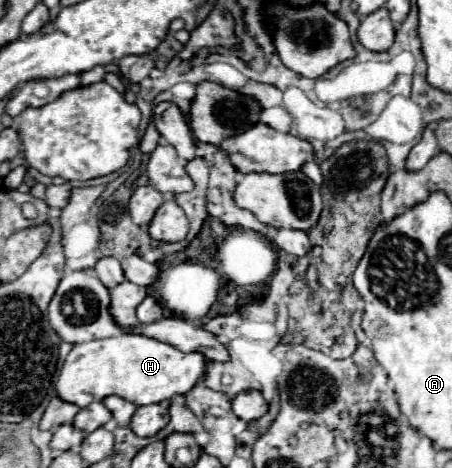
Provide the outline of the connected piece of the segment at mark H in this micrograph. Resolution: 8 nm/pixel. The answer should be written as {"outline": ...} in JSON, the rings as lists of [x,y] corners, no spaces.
{"outline":[[[127,333],[73,345],[61,367],[55,391],[59,399],[77,407],[85,407],[91,401],[101,401],[109,395],[123,397],[135,405],[149,405],[169,401],[173,395],[185,395],[195,387],[203,373],[205,357],[201,353],[183,353],[155,339]]]}

